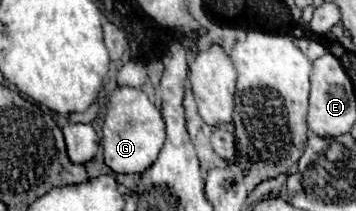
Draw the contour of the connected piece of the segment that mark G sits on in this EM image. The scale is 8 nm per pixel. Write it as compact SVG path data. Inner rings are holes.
M118 86L108 98L106 120L102 126L102 148L106 166L114 172L140 174L154 164L164 140L166 132L160 110L148 100L148 96L140 88Z

